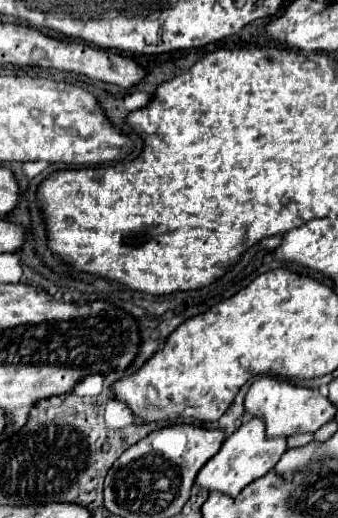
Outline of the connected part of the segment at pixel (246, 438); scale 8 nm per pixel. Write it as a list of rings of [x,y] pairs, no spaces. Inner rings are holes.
[[[247,417],[247,419],[249,421],[245,421],[233,435],[229,435],[225,439],[223,447],[219,449],[219,453],[215,457],[211,457],[211,461],[207,461],[207,465],[199,471],[199,475],[197,475],[199,487],[205,487],[207,491],[219,491],[219,493],[235,497],[251,481],[269,473],[277,465],[281,455],[287,451],[285,437],[267,437],[265,435],[263,417]]]

